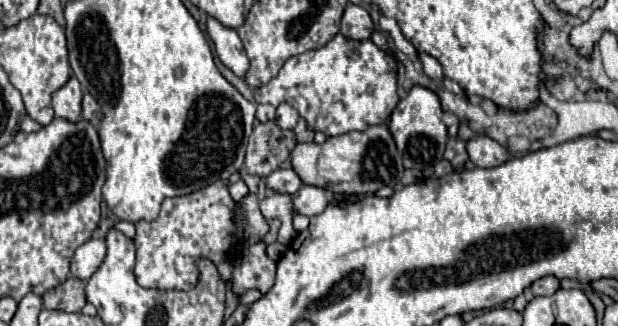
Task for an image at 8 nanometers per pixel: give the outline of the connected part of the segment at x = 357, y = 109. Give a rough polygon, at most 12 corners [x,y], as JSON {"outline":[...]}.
{"outline":[[337,34],[289,58],[255,100],[325,136],[383,124],[397,62]]}

